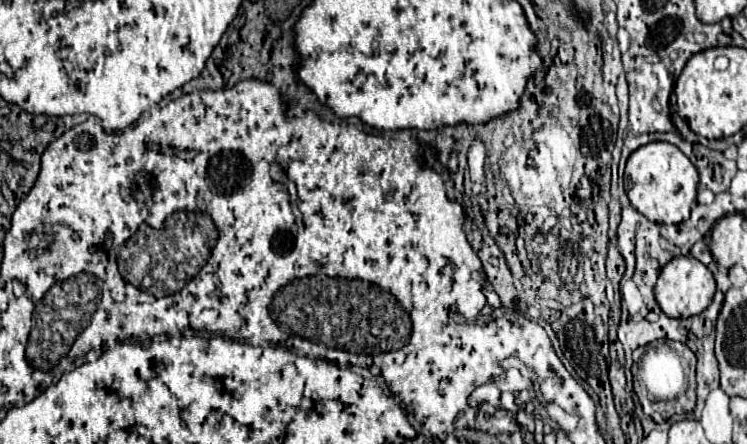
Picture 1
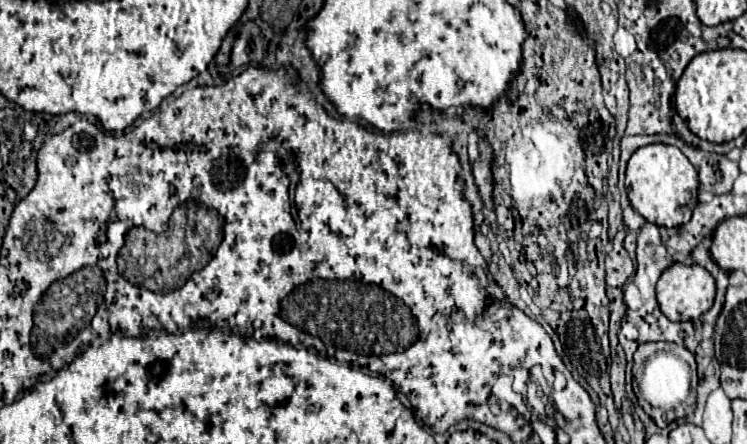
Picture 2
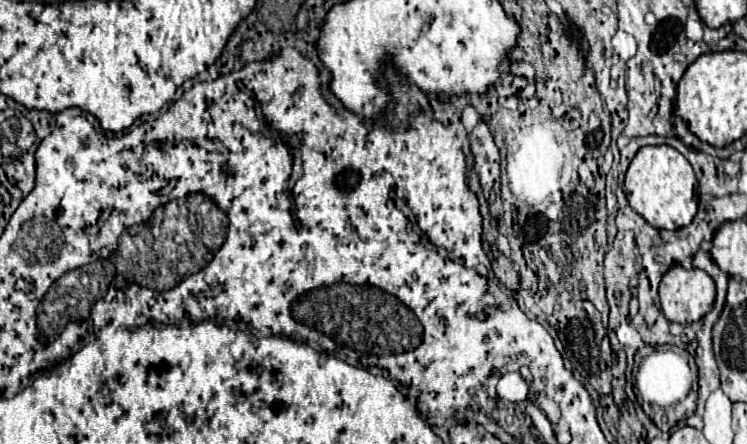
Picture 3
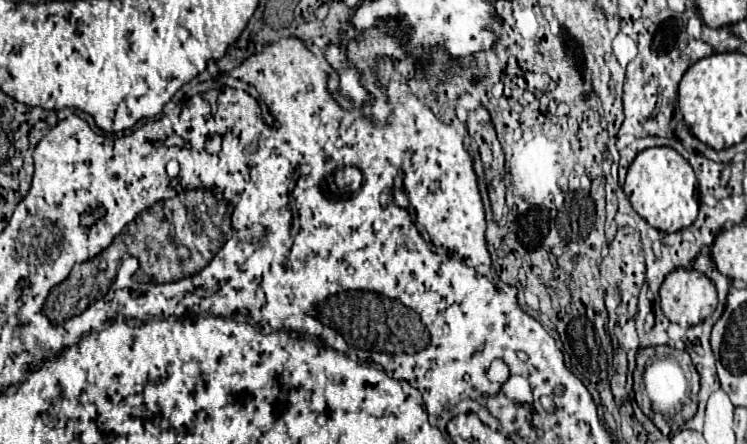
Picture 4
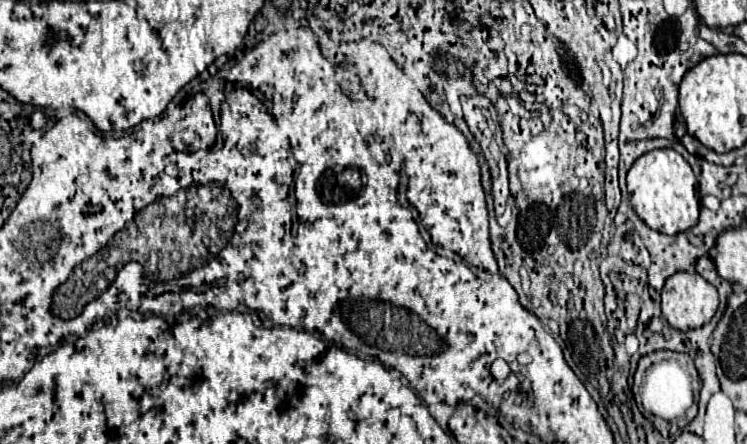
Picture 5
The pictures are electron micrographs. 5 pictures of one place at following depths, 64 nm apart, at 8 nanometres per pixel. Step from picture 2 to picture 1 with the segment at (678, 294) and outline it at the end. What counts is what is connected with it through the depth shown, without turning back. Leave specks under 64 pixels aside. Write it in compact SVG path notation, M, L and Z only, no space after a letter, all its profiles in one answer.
M678 256L672 258L660 272L658 282L654 286L656 302L660 304L662 312L670 318L688 318L694 314L700 314L708 304L712 302L712 296L716 292L716 282L712 272L696 258L692 256Z

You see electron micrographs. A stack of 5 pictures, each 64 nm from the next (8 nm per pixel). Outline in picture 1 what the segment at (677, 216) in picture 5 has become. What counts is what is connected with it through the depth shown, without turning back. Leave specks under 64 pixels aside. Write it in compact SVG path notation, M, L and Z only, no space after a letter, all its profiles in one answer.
M650 142L634 150L626 162L626 172L624 172L624 190L632 202L632 206L644 214L652 222L660 224L678 224L688 220L690 216L690 206L696 200L696 188L698 188L698 176L696 168L692 168L692 162L670 142Z

